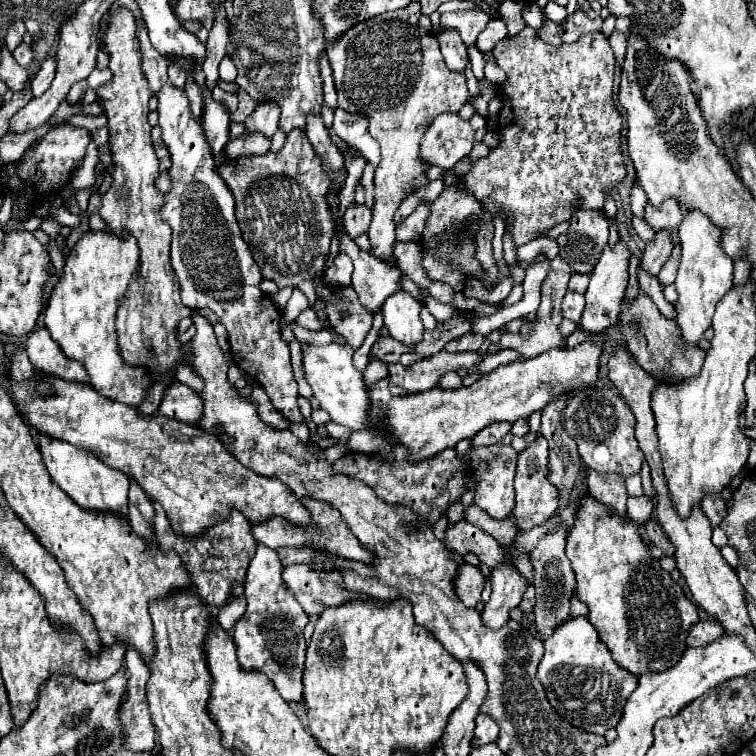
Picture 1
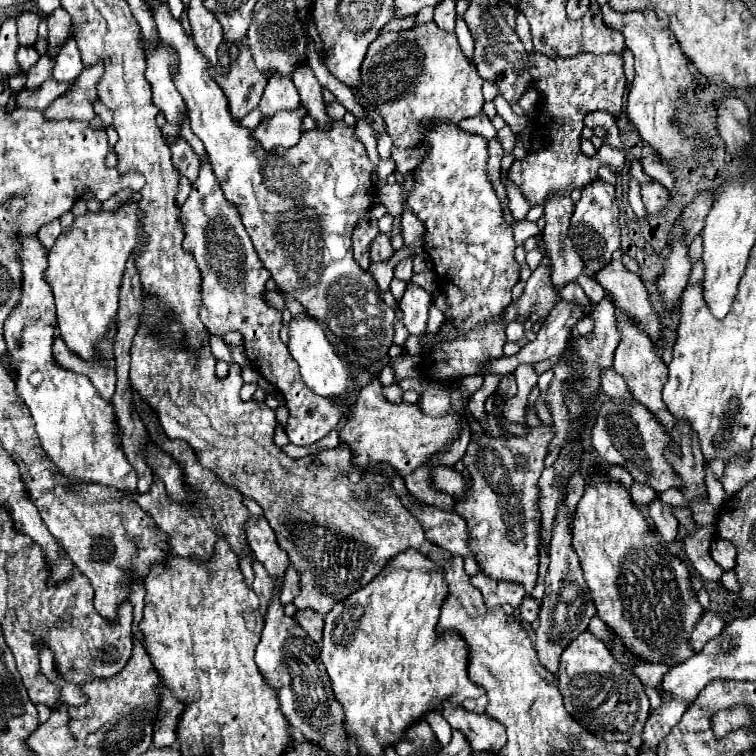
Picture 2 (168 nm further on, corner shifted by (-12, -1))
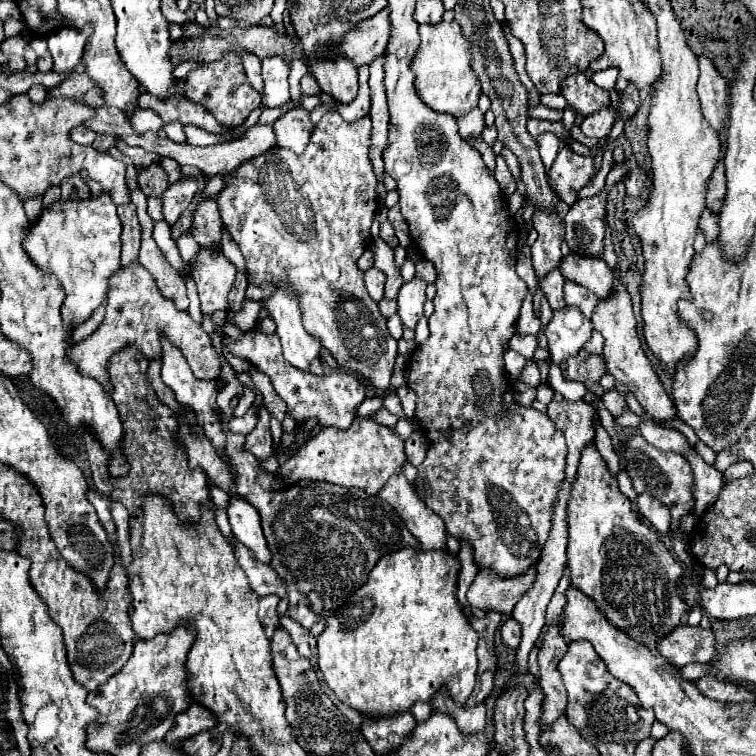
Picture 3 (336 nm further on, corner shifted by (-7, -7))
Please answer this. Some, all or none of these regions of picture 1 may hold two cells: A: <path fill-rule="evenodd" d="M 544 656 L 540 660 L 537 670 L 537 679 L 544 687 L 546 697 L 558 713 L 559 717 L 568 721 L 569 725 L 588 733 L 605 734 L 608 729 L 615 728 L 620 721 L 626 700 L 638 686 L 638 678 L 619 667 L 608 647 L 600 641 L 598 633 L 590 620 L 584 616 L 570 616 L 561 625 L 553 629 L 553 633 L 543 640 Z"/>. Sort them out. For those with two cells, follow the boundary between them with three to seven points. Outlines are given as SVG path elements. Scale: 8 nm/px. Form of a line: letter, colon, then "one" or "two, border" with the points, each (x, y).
A: one

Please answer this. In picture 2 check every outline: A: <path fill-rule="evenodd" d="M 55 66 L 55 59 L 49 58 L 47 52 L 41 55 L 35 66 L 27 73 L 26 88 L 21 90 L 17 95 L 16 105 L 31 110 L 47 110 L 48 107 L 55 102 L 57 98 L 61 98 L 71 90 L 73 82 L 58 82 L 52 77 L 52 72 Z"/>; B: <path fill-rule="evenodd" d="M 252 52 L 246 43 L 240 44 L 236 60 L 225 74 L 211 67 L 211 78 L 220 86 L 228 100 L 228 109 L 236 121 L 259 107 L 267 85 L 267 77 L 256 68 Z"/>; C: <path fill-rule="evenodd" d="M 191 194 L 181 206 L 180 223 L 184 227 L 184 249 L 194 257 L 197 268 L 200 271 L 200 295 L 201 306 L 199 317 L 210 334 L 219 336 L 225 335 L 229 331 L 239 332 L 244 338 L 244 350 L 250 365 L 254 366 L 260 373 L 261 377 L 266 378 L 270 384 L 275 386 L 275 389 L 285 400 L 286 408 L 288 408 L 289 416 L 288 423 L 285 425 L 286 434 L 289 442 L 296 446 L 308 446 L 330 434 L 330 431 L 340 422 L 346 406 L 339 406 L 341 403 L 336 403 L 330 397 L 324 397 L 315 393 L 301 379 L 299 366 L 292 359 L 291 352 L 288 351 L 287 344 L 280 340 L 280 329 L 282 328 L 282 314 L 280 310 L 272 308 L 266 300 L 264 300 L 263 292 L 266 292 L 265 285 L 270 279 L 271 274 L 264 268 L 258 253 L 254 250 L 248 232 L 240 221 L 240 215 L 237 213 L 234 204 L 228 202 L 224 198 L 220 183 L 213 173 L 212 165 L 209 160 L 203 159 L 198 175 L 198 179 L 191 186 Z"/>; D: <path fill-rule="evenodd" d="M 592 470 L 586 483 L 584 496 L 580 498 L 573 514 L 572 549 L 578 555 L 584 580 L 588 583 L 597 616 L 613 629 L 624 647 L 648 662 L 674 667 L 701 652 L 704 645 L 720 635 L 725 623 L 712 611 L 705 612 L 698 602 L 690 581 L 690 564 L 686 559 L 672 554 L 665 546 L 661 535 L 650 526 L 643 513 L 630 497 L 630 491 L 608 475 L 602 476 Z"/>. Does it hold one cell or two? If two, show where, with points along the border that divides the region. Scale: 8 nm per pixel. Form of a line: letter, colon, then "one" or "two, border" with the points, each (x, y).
A: two, border (51, 77), (49, 76), (33, 89), (26, 88)
B: one
C: one
D: two, border (704, 610), (687, 640), (688, 646), (695, 652)

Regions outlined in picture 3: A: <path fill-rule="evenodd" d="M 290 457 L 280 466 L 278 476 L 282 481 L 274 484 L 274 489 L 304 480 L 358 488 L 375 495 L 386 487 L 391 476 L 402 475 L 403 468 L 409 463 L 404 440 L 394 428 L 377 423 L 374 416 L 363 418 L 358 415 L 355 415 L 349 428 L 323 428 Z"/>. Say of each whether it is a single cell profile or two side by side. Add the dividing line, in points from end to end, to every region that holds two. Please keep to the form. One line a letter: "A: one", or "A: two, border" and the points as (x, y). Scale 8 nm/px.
A: one

